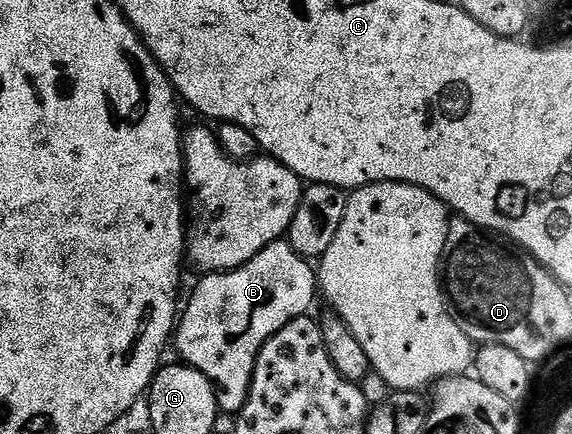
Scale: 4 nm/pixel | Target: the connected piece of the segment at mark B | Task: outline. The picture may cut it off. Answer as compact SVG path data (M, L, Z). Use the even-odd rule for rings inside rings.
M285 239L272 242L264 249L260 254L256 254L256 258L252 258L244 266L234 268L230 272L212 272L201 277L202 281L194 288L194 293L190 296L190 301L185 301L184 307L180 312L180 319L176 325L176 344L178 340L178 352L180 355L181 363L189 364L190 367L200 370L200 374L204 374L206 377L214 383L215 389L218 394L218 406L223 413L231 412L231 414L237 414L242 411L244 405L246 405L246 399L250 393L250 383L254 377L254 367L258 361L258 355L260 350L274 337L277 332L284 330L284 326L288 326L296 318L307 315L311 311L310 307L314 304L314 292L319 291L318 278L316 275L316 268L311 261L305 260L300 254L296 254L296 250L292 250L292 246Z

